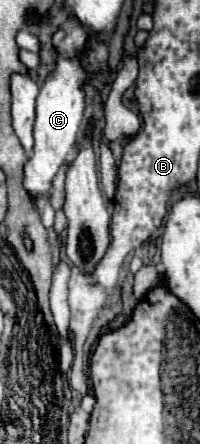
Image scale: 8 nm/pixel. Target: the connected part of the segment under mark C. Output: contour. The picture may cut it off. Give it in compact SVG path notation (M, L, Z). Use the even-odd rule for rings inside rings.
M73 18L65 20L59 26L57 34L53 36L53 46L59 54L57 66L55 66L53 74L49 74L49 78L41 86L41 92L37 98L37 116L35 116L35 128L33 128L35 146L25 164L25 176L23 176L23 188L33 202L49 198L53 178L57 176L59 168L67 162L67 156L71 156L79 126L83 122L85 96L83 96L81 84L85 78L85 72L79 66L79 60L75 54L85 46L85 42L87 42L87 32Z

